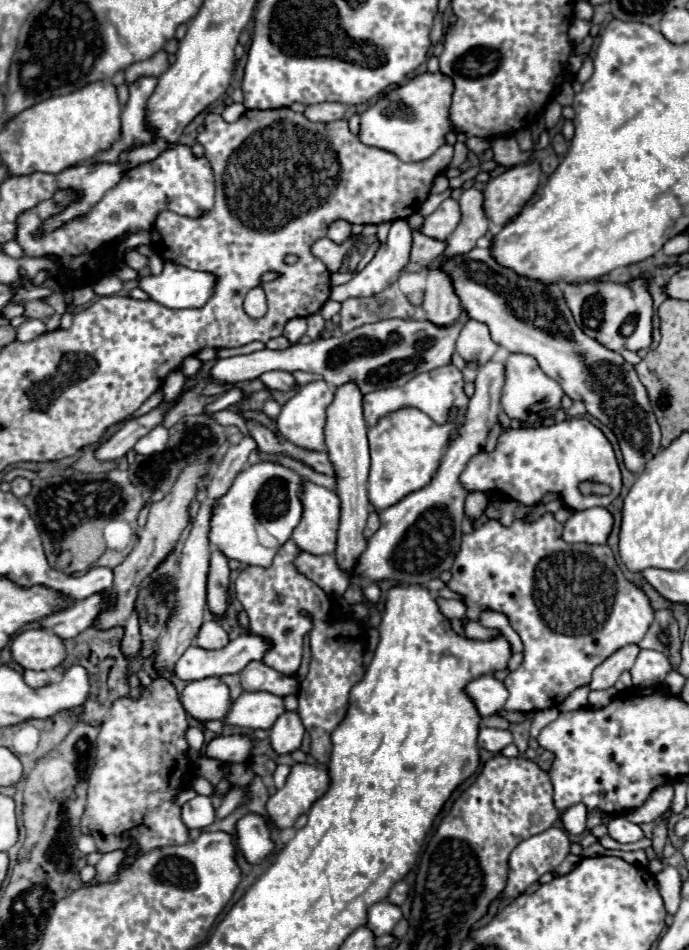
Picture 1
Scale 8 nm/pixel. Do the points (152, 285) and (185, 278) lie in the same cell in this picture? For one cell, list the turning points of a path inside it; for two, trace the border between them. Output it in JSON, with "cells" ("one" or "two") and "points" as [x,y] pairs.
{"cells":"one","points":[[168,281]]}

